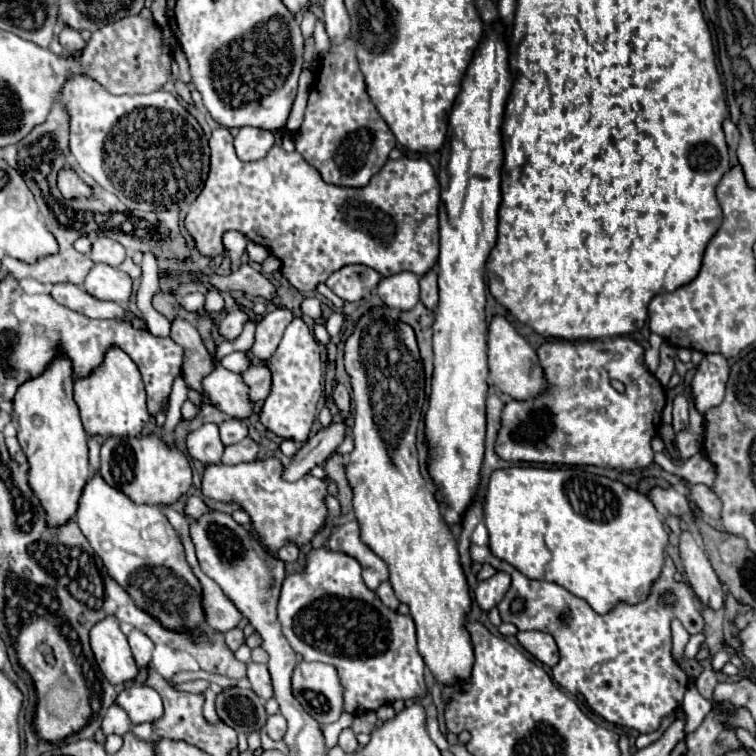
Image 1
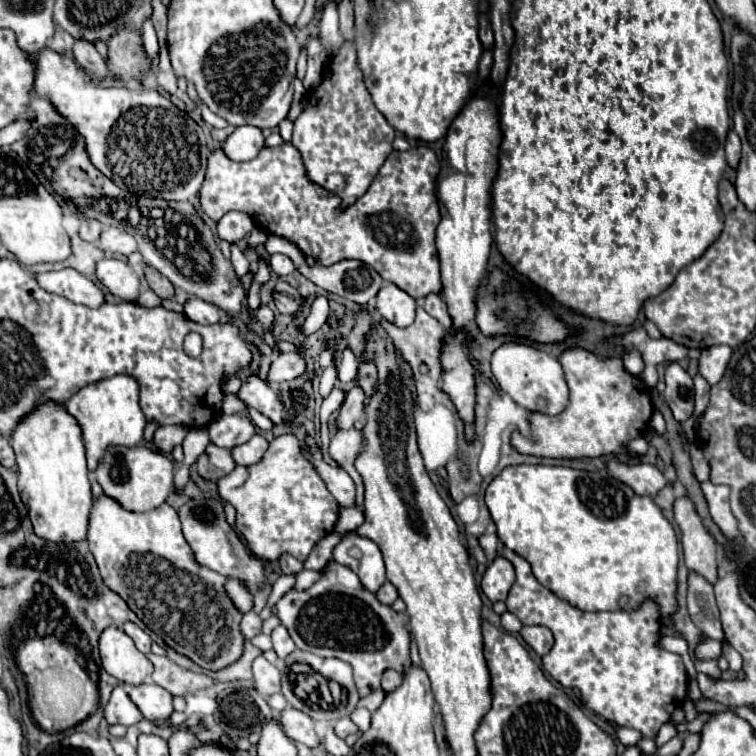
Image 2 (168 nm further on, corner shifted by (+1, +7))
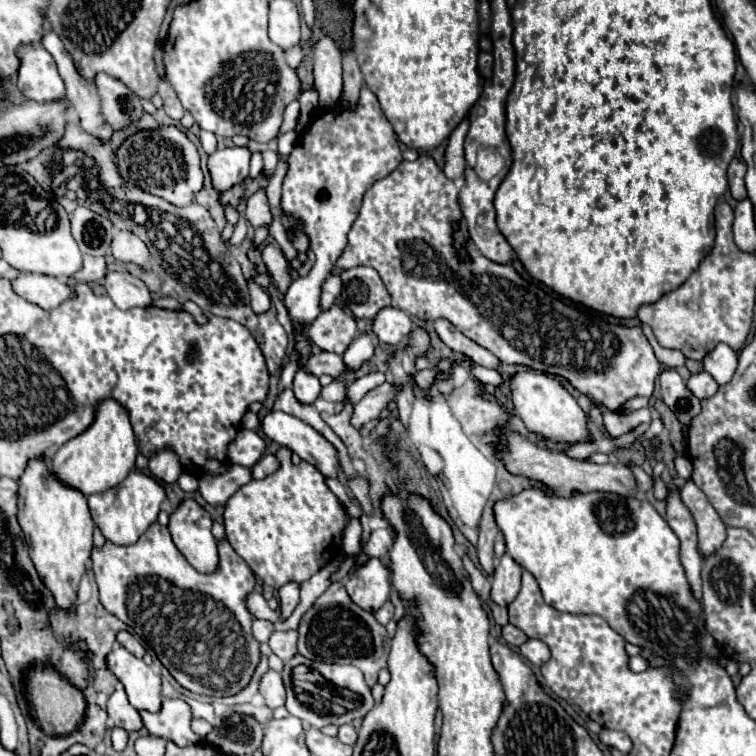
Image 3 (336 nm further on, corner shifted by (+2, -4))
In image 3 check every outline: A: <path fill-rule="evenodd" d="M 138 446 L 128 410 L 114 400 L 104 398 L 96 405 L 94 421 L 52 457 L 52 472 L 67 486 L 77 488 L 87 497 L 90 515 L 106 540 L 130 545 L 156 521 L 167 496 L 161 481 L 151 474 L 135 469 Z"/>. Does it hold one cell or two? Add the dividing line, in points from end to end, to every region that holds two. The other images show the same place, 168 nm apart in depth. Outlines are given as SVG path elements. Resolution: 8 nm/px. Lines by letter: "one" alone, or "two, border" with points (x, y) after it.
A: two, border (134, 468), (114, 487), (92, 492), (86, 496)

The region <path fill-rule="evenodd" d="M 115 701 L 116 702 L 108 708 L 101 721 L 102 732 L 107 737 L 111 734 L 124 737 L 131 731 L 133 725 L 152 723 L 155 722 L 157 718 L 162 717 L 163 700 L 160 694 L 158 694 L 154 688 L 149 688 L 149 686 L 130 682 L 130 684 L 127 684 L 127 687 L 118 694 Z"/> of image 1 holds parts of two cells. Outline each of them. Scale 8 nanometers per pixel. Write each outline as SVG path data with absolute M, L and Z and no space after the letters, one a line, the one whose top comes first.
M130 682L115 701L115 704L126 711L133 725L152 723L162 717L163 700L160 694L149 686Z
M115 703L108 708L101 722L102 732L107 737L111 734L124 737L133 728L132 721L129 720L126 711Z

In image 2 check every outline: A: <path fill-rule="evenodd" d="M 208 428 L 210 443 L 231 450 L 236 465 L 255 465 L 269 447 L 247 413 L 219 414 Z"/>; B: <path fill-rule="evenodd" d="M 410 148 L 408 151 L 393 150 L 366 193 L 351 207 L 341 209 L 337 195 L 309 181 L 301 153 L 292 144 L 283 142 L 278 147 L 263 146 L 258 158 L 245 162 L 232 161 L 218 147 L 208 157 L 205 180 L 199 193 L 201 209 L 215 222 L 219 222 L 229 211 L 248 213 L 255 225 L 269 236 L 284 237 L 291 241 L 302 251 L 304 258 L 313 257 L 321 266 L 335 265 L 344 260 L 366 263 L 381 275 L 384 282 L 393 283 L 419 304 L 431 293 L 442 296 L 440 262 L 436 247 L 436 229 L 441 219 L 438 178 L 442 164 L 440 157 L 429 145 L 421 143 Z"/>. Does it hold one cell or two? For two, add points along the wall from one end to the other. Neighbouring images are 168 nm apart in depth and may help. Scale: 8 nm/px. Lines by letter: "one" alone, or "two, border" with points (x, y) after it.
A: two, border (258, 433), (244, 442), (230, 449)
B: one

